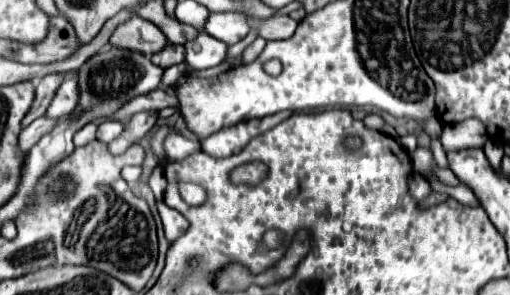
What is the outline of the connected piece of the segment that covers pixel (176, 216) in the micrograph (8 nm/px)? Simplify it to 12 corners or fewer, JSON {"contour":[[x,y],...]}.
{"contour":[[157,202],[165,238],[177,240],[189,222],[181,212]]}

